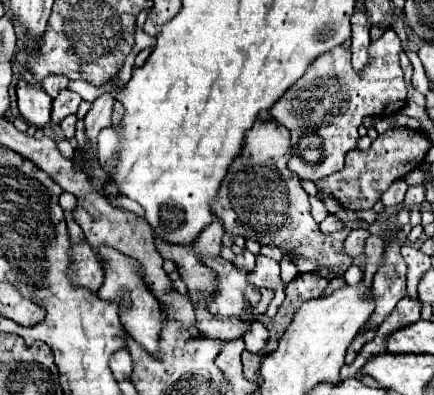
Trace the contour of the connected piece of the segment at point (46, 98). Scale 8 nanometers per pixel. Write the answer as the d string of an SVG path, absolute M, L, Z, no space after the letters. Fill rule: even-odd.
M20 79L16 85L18 93L18 109L20 115L36 127L44 127L50 123L50 111L52 111L52 97L42 89L40 81L28 83L26 79Z

